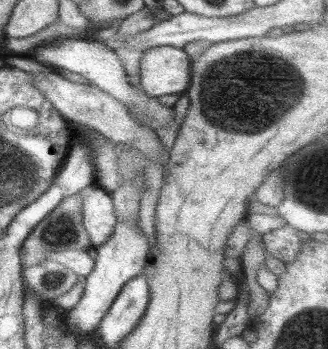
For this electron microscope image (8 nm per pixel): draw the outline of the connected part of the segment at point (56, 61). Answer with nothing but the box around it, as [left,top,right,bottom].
[28,40,174,131]

